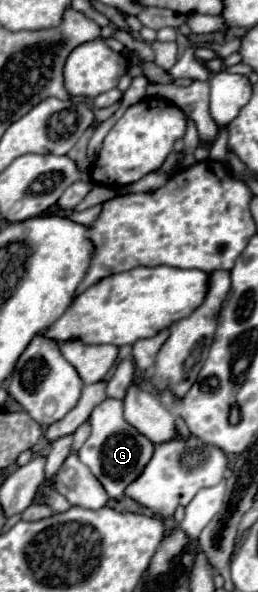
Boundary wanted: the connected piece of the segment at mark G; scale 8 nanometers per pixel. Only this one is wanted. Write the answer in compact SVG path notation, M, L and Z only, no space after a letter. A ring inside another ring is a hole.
M103 400L89 416L91 424L91 436L83 444L83 448L77 452L79 460L89 466L89 470L95 474L95 478L103 484L105 492L111 500L123 500L125 488L141 476L145 464L151 460L155 444L141 436L131 424L123 418L123 402L121 400Z

